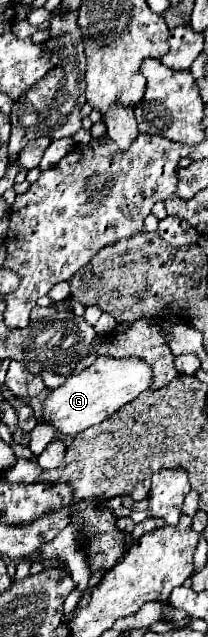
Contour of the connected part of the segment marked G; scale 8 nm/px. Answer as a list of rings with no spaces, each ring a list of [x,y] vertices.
[[[100,355],[88,369],[80,375],[70,377],[64,385],[54,389],[44,401],[44,419],[56,427],[62,435],[74,437],[84,429],[102,423],[122,405],[132,401],[138,393],[152,385],[152,367],[140,357],[104,357]]]

